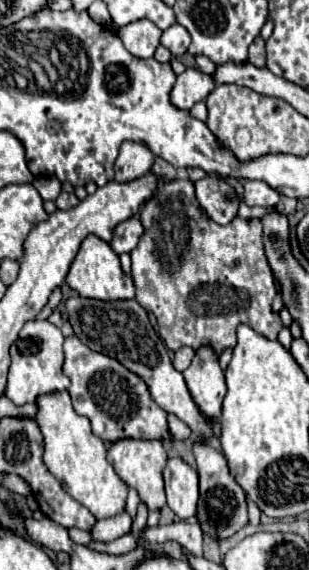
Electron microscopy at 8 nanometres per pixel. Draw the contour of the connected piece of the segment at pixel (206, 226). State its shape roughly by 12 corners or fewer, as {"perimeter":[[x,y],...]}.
{"perimeter":[[163,183],[131,251],[167,349],[277,339],[259,219]]}

